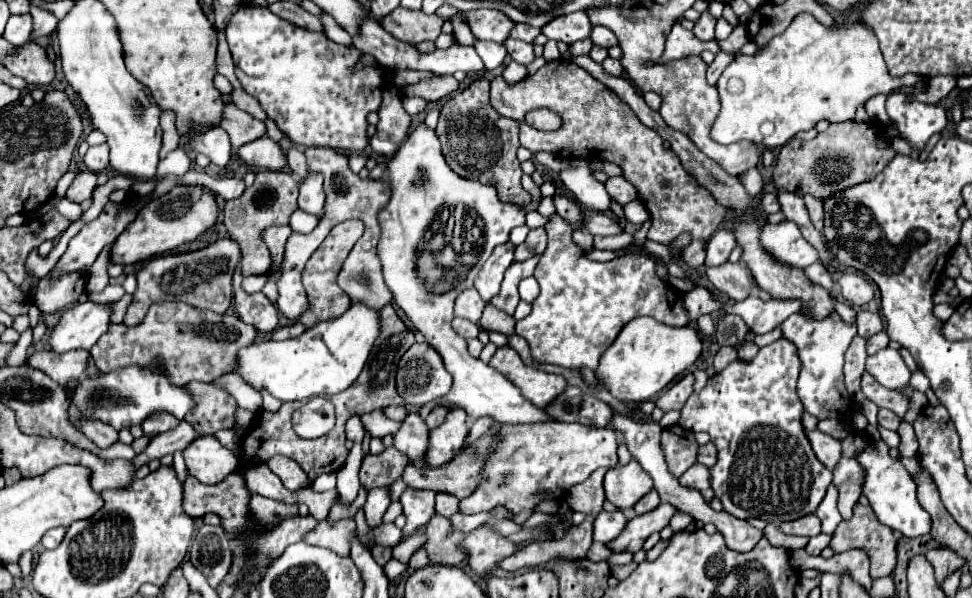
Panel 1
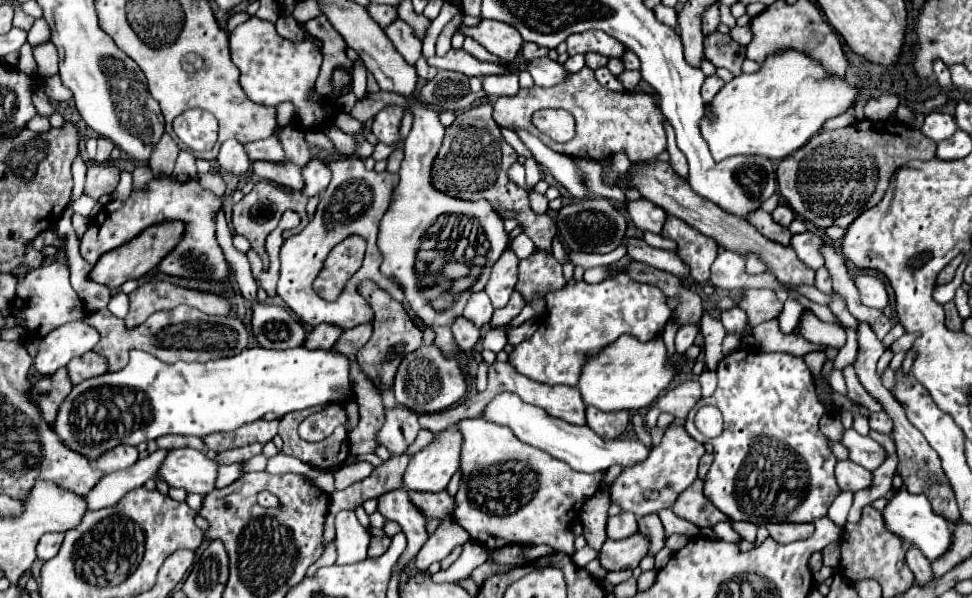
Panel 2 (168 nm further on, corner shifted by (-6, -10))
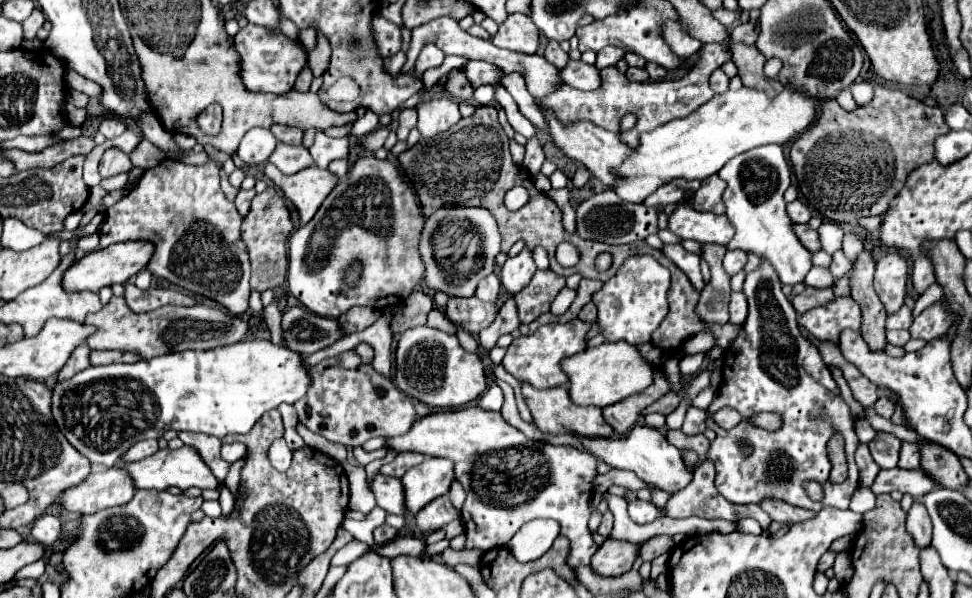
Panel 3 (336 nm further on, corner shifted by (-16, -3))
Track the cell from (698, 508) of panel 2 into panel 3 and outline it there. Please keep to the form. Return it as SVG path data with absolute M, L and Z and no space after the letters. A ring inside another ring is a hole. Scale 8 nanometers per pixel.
M712 461L700 463L700 465L696 467L694 477L692 477L692 481L688 483L688 487L680 489L680 493L674 493L674 495L670 497L670 501L668 501L668 505L666 505L666 515L668 515L668 517L676 517L676 519L696 515L696 517L704 517L704 519L726 519L726 521L738 521L738 519L744 519L744 517L752 517L752 519L756 519L756 521L762 525L762 529L766 529L768 523L772 521L772 519L760 509L760 505L734 505L734 503L726 501L726 499L716 491L716 487L714 487L714 465L712 465Z

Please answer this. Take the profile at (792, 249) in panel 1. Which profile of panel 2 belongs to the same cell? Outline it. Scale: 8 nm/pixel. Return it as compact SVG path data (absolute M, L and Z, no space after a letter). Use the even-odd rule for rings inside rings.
M804 232L804 234L796 234L792 236L792 244L790 244L798 258L808 266L818 270L820 266L824 266L824 256L820 252L820 248L824 246L824 240L816 234L816 232Z

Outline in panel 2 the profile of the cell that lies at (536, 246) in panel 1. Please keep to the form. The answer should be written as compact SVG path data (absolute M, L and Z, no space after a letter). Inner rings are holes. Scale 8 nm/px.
M534 252L530 258L520 262L520 276L516 284L516 292L522 294L526 304L534 296L546 296L548 292L556 292L566 284L562 276L562 264L546 252Z

